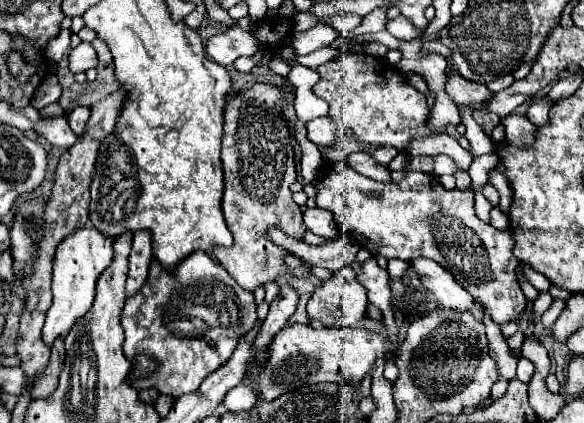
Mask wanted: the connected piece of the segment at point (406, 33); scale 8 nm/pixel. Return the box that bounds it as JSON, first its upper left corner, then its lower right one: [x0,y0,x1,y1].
[386,16,424,40]

